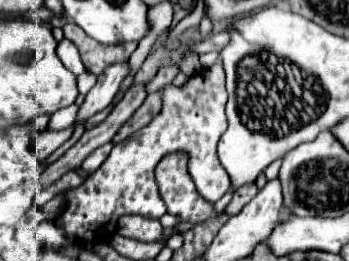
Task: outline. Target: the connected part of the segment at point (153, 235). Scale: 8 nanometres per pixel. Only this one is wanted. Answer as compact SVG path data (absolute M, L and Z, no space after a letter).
M122 216L118 220L118 233L138 242L162 242L164 228L158 220L148 220L142 216Z

